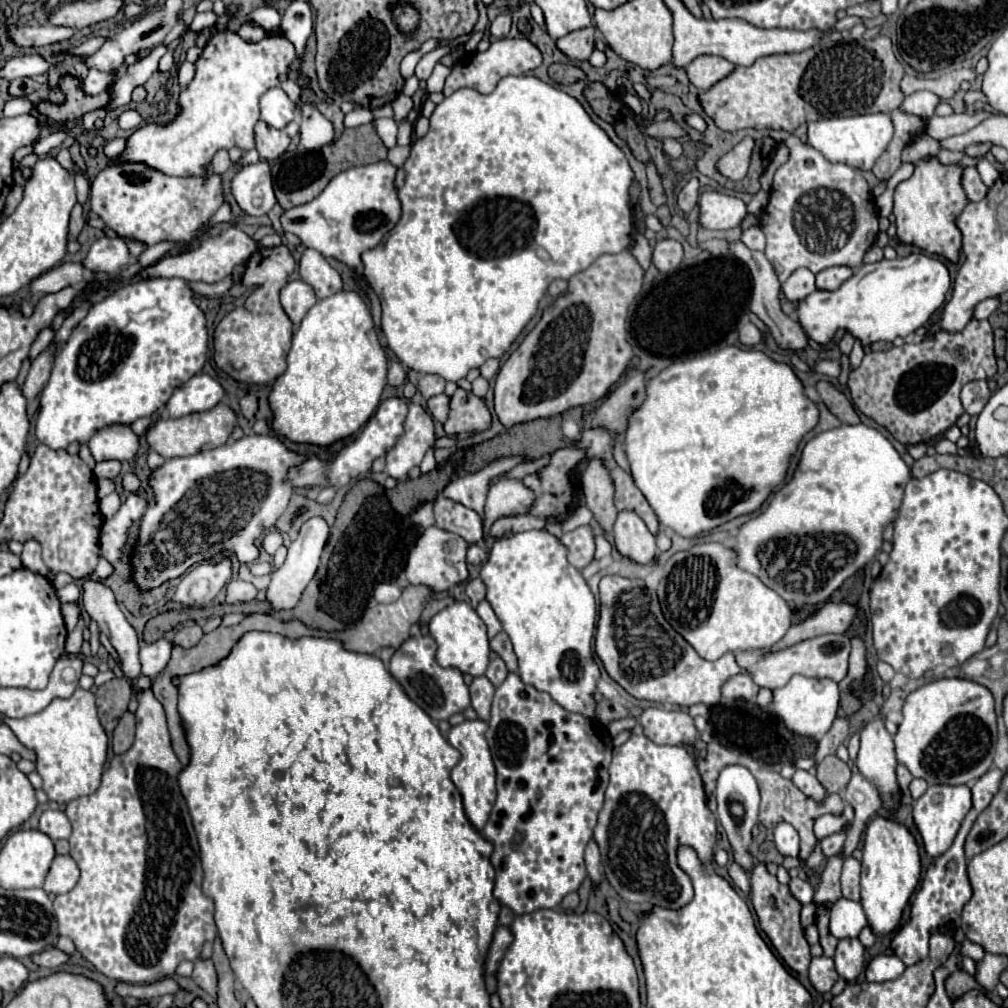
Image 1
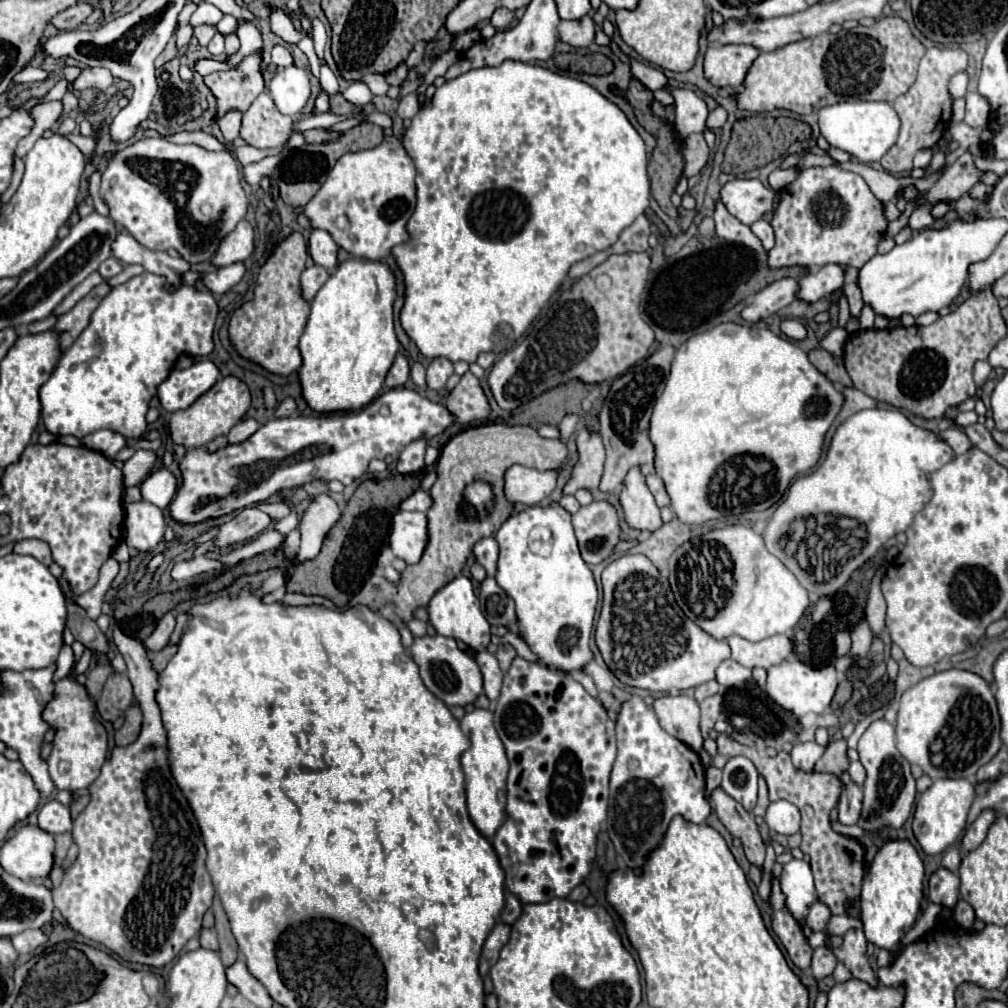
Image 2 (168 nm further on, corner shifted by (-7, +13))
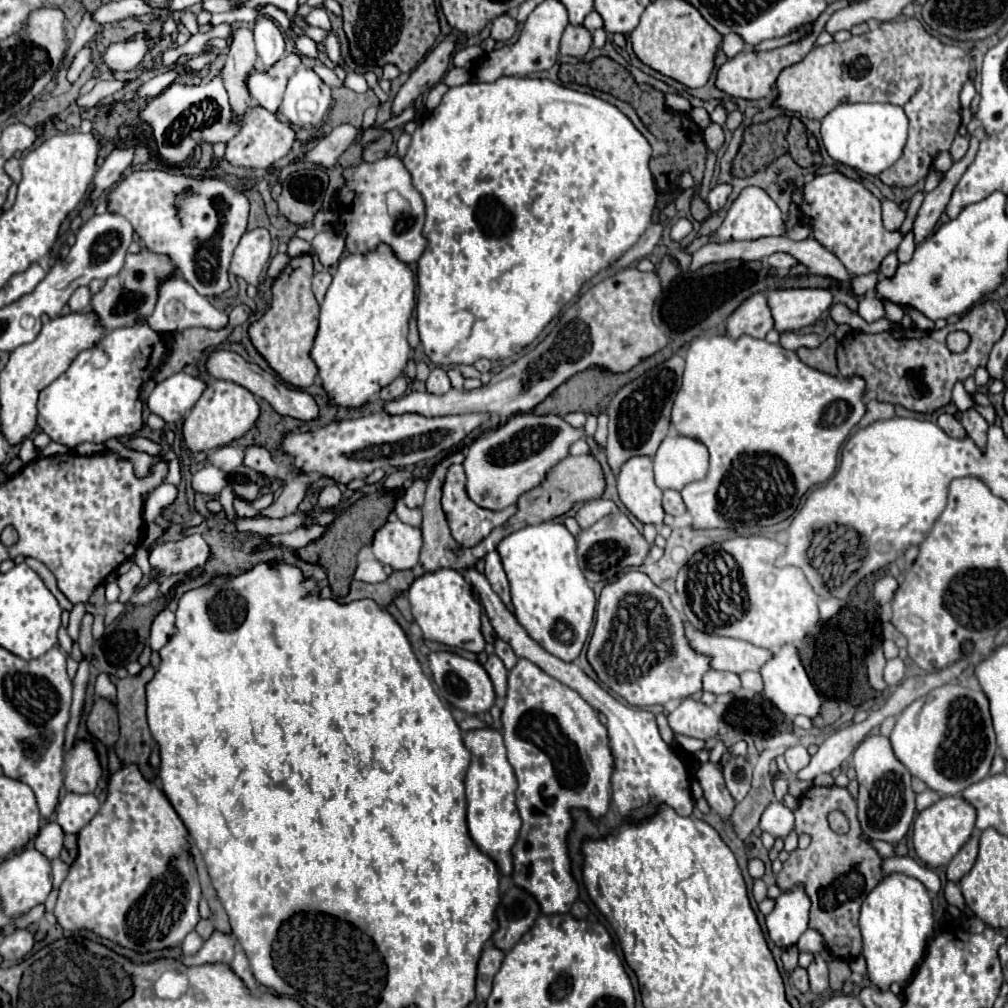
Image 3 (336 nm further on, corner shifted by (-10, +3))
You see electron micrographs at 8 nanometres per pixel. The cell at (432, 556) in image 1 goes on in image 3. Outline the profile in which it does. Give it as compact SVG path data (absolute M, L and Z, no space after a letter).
M402 521L386 523L376 531L372 541L374 555L392 569L410 569L418 563L418 553L422 547L420 527L406 525Z

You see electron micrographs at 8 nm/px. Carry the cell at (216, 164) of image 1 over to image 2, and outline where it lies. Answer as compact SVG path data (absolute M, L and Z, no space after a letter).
M231 109L231 113L225 113L221 119L219 119L219 127L221 127L221 133L223 137L231 143L237 135L239 135L239 127L241 127L241 115L237 109Z

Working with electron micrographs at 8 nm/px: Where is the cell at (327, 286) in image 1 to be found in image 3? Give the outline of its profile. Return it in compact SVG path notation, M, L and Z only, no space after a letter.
M322 231L312 239L312 249L318 255L318 261L330 269L340 261L340 255L344 251L344 237L336 231Z

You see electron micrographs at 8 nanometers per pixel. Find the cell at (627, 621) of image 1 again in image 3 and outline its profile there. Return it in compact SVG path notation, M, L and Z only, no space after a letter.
M628 571L622 573L616 581L610 581L600 593L596 605L596 625L588 645L588 661L610 691L624 697L630 705L646 707L664 705L672 699L686 699L702 691L702 675L710 671L712 659L692 649L686 637L682 613L670 603L668 593L658 587L646 573Z

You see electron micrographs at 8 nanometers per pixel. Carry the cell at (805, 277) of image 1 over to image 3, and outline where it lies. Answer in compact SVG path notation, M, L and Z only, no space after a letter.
M764 293L746 299L746 303L742 303L742 307L738 307L738 311L734 311L728 319L730 337L740 337L746 333L750 337L764 339L770 329L774 329L774 317Z

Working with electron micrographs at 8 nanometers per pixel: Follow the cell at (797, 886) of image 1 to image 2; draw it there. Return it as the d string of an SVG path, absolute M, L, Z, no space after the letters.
M791 859L789 863L783 865L783 873L779 877L779 883L781 883L781 893L785 895L787 911L801 925L803 917L809 913L811 901L817 899L809 863Z

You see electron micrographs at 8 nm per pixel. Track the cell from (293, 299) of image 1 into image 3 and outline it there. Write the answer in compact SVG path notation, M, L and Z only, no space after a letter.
M326 269L314 275L314 279L312 279L312 291L314 291L318 303L322 303L324 295L326 295L326 291L328 291L328 287L330 287L330 283L332 283L332 275L330 275Z

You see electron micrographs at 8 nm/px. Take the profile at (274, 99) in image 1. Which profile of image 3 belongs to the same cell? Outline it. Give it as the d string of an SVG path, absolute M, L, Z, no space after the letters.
M300 67L288 81L280 113L294 125L312 129L322 125L332 107L330 87L306 67Z

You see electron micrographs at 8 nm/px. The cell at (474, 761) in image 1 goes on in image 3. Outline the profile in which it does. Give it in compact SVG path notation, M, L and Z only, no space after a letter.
M490 727L474 729L464 735L464 745L472 753L472 761L466 773L466 819L470 837L482 853L494 859L494 863L500 867L504 875L510 875L512 871L510 851L516 843L522 821L514 803L516 775L514 775L512 765L506 759L502 733Z

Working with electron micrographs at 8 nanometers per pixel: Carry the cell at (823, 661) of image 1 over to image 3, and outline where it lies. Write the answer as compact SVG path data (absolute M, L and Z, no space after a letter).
M686 623L686 637L690 639L692 647L698 653L712 657L712 667L730 673L744 673L744 671L760 671L760 667L774 657L772 651L760 649L748 641L732 639L732 637L716 637L694 631Z

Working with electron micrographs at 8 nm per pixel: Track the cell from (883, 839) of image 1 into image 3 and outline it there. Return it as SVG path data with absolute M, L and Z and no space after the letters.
M902 873L886 875L866 897L860 911L862 955L868 963L868 977L880 989L890 983L906 983L926 951L926 943L934 933L932 901L928 889L914 877Z

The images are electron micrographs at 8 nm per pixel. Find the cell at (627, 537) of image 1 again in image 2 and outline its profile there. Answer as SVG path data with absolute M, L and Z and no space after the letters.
M639 465L627 471L627 477L623 479L623 487L619 493L619 501L623 507L625 519L633 529L655 531L661 527L659 507L645 483L645 475L641 473Z

